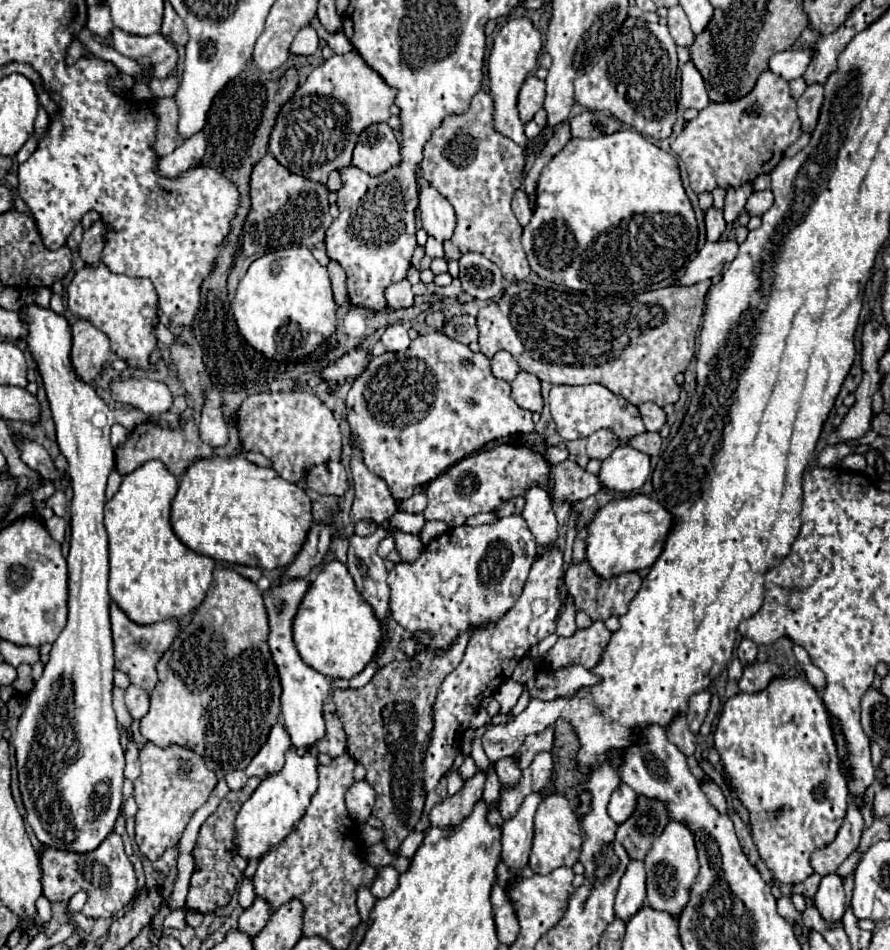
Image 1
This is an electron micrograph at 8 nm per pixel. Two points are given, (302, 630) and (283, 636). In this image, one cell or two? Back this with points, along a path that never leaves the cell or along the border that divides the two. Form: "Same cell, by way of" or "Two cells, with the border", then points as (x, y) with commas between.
Two cells, with the border (310, 579), (307, 593), (305, 593), (303, 600), (299, 603), (298, 613), (295, 613), (293, 639), (301, 659), (309, 667), (322, 673), (331, 681)

